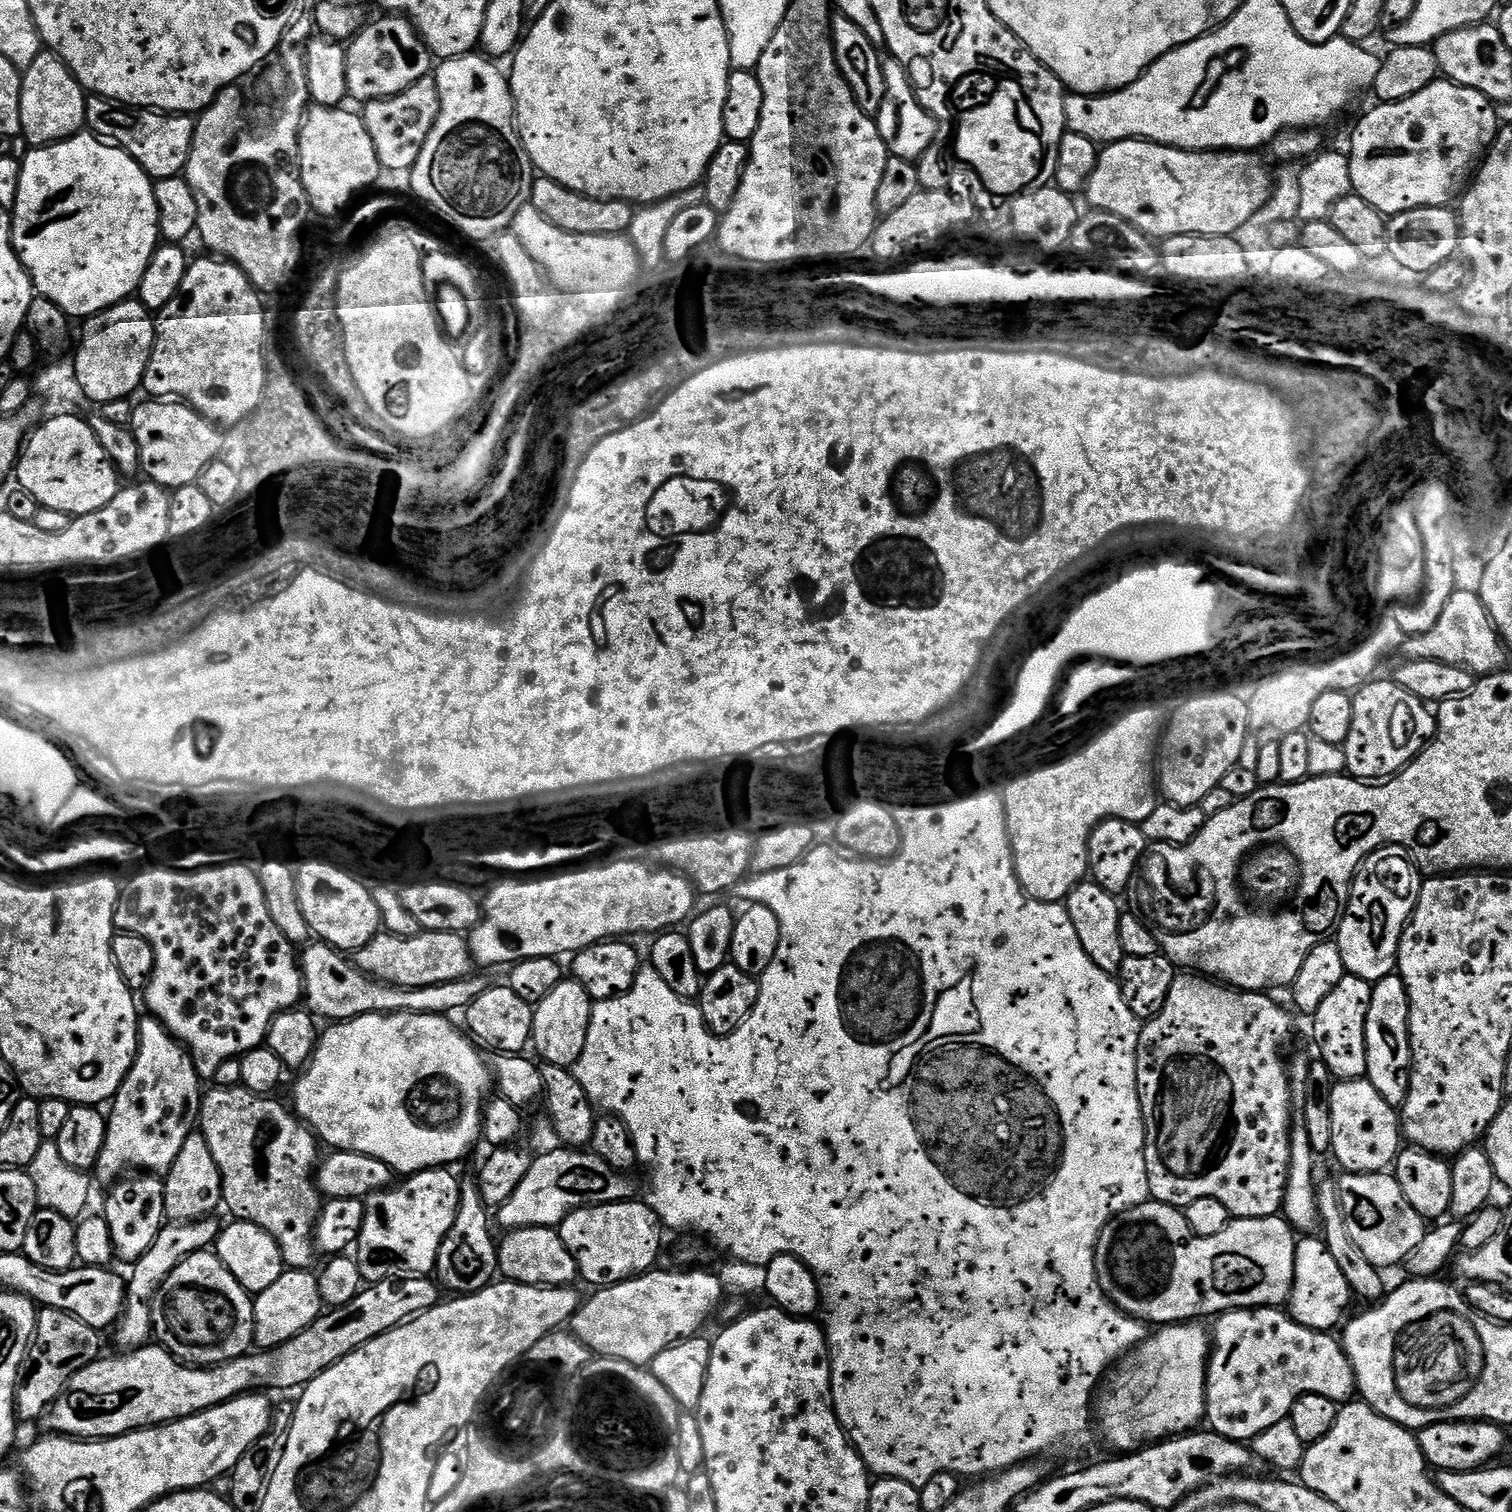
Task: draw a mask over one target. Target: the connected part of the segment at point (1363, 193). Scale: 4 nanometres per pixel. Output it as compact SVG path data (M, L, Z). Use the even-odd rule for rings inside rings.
M1437 78L1430 86L1426 86L1426 90L1402 102L1377 103L1375 107L1357 122L1352 132L1352 152L1347 153L1347 158L1352 192L1370 202L1370 206L1388 218L1415 208L1443 208L1451 205L1452 195L1465 187L1466 181L1496 140L1497 105L1478 90L1454 84L1447 78Z

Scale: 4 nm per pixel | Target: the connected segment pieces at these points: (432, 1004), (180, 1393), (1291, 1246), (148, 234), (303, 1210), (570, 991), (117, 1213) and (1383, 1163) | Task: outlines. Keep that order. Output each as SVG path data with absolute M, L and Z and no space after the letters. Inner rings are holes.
M323 942L313 943L303 949L302 971L304 973L303 999L306 1004L308 1000L307 1011L316 1018L325 1016L328 1022L353 1020L359 1016L369 1016L372 1013L424 1013L430 1016L448 1016L453 1014L452 1012L463 1013L483 994L486 987L485 981L472 980L473 978L455 980L452 983L439 984L430 988L394 988L385 986L379 981L372 979L372 977L364 975L359 968L354 966L353 961L347 955L337 952L336 949Z
M413 1276L411 1280L383 1280L377 1284L365 1287L355 1296L351 1302L344 1308L335 1309L331 1314L321 1315L319 1320L313 1322L310 1327L302 1332L302 1334L295 1336L278 1348L271 1350L256 1350L246 1356L240 1356L236 1360L231 1360L228 1364L219 1366L204 1367L204 1366L185 1366L181 1361L177 1360L167 1348L163 1346L145 1346L135 1350L125 1351L123 1354L116 1354L120 1356L112 1356L109 1360L105 1358L97 1358L90 1366L86 1366L77 1376L68 1383L68 1391L66 1398L61 1398L48 1409L47 1416L43 1417L42 1424L45 1424L49 1433L57 1436L71 1436L78 1440L109 1440L115 1436L125 1436L128 1432L136 1432L140 1428L151 1428L161 1424L171 1424L173 1420L181 1420L187 1416L197 1416L199 1412L204 1412L208 1408L213 1408L219 1404L224 1404L228 1400L234 1399L235 1396L242 1396L245 1394L255 1393L257 1390L268 1390L264 1388L296 1388L295 1390L303 1389L305 1384L308 1384L314 1378L318 1378L318 1374L322 1374L330 1366L334 1366L342 1358L349 1356L354 1350L358 1350L362 1346L366 1346L366 1342L370 1342L374 1338L378 1338L382 1334L386 1334L390 1330L394 1330L399 1324L406 1324L410 1320L416 1319L424 1312L435 1308L437 1304L441 1303L442 1289L435 1279L425 1278L422 1276Z
M1145 1202L1108 1221L1096 1247L1096 1273L1102 1290L1125 1317L1145 1320L1152 1326L1196 1322L1199 1316L1219 1317L1235 1308L1280 1308L1287 1305L1294 1282L1297 1233L1283 1215L1262 1220L1233 1219L1214 1238L1193 1236L1183 1211L1169 1204Z
M85 130L63 140L61 144L52 144L49 148L33 148L28 156L22 160L22 178L18 182L18 202L10 210L12 218L12 245L16 256L22 262L24 269L32 280L32 287L46 300L54 302L69 318L76 316L88 316L95 318L100 312L121 304L123 300L137 295L142 274L146 274L146 266L150 266L150 258L154 255L158 245L161 243L160 219L158 218L158 206L154 202L154 181L126 154L122 149L115 147L103 140L91 131Z
M243 1086L239 1088L217 1088L211 1089L212 1093L203 1097L200 1106L200 1118L198 1121L199 1131L206 1138L206 1146L210 1146L210 1154L214 1154L214 1162L218 1162L218 1170L220 1171L220 1177L222 1178L222 1190L224 1191L224 1199L222 1201L223 1207L229 1208L233 1212L237 1221L248 1220L251 1224L256 1224L262 1230L266 1230L276 1241L278 1246L282 1250L282 1258L285 1265L292 1270L308 1270L313 1267L312 1263L315 1262L316 1256L318 1257L318 1249L314 1243L314 1237L316 1234L316 1219L320 1216L320 1210L322 1207L322 1197L320 1189L316 1186L314 1179L318 1171L318 1161L321 1159L320 1148L318 1143L318 1137L295 1111L283 1108L282 1105L276 1101L276 1098L269 1098L267 1096L256 1096L254 1093Z
M565 978L560 981L540 1004L535 1005L532 1013L531 1047L536 1047L539 1058L545 1064L575 1069L578 1058L582 1058L582 1050L586 1046L586 1034L592 1017L593 1000L586 994L577 980Z
M152 1174L137 1175L137 1180L125 1179L117 1183L104 1204L102 1215L110 1226L112 1245L116 1247L116 1256L119 1259L135 1262L154 1246L161 1228L166 1223L164 1214L164 1182Z
M1343 1080L1333 1083L1330 1094L1334 1142L1331 1155L1349 1172L1387 1173L1402 1151L1402 1116L1374 1090L1369 1080Z

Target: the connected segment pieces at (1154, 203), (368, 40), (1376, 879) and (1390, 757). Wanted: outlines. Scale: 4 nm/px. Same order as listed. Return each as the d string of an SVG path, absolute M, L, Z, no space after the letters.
M1119 140L1113 144L1100 148L1100 157L1094 166L1094 174L1088 179L1086 197L1093 209L1098 212L1109 212L1118 219L1130 222L1139 232L1143 232L1149 238L1155 238L1163 242L1169 236L1231 236L1235 237L1266 206L1266 202L1272 197L1274 191L1274 179L1268 173L1266 165L1262 164L1258 157L1251 151L1188 151L1186 149L1172 148L1170 145L1156 144L1153 140Z
M384 18L361 27L346 48L346 82L348 95L354 101L386 100L398 96L434 68L434 57L416 29L404 18Z
M1383 851L1372 853L1356 871L1347 909L1334 932L1334 942L1342 954L1345 973L1369 982L1381 980L1397 971L1400 939L1412 919L1422 883L1421 873L1407 855L1384 855L1388 854Z
M1373 679L1355 693L1353 704L1353 722L1350 723L1349 736L1342 745L1346 754L1347 773L1356 780L1365 782L1380 782L1395 777L1396 773L1403 771L1428 747L1436 735L1436 718L1425 701L1419 700L1402 686L1398 686L1395 679Z

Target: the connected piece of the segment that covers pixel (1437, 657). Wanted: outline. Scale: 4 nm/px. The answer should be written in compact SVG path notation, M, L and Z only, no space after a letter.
M1457 590L1452 593L1442 610L1442 618L1430 630L1420 636L1409 636L1404 641L1403 651L1408 651L1411 659L1440 662L1458 668L1465 668L1473 677L1483 678L1501 671L1508 660L1506 645L1496 633L1488 611L1475 591L1463 592Z

